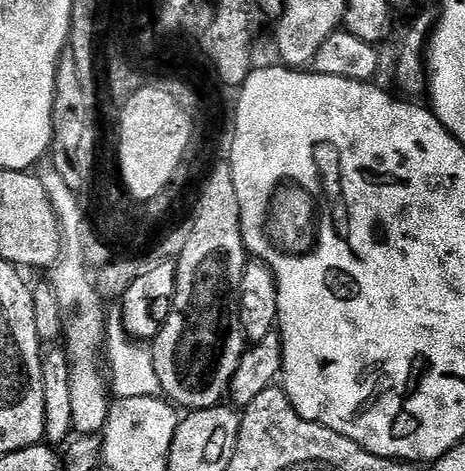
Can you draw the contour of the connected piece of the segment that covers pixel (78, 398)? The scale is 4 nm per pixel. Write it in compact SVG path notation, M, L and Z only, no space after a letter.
M68 255L59 258L53 268L52 282L64 316L64 349L71 369L72 428L79 435L95 435L103 430L112 404L107 378L100 369L107 320L102 319L104 300L97 293L91 272L86 272L80 256Z

